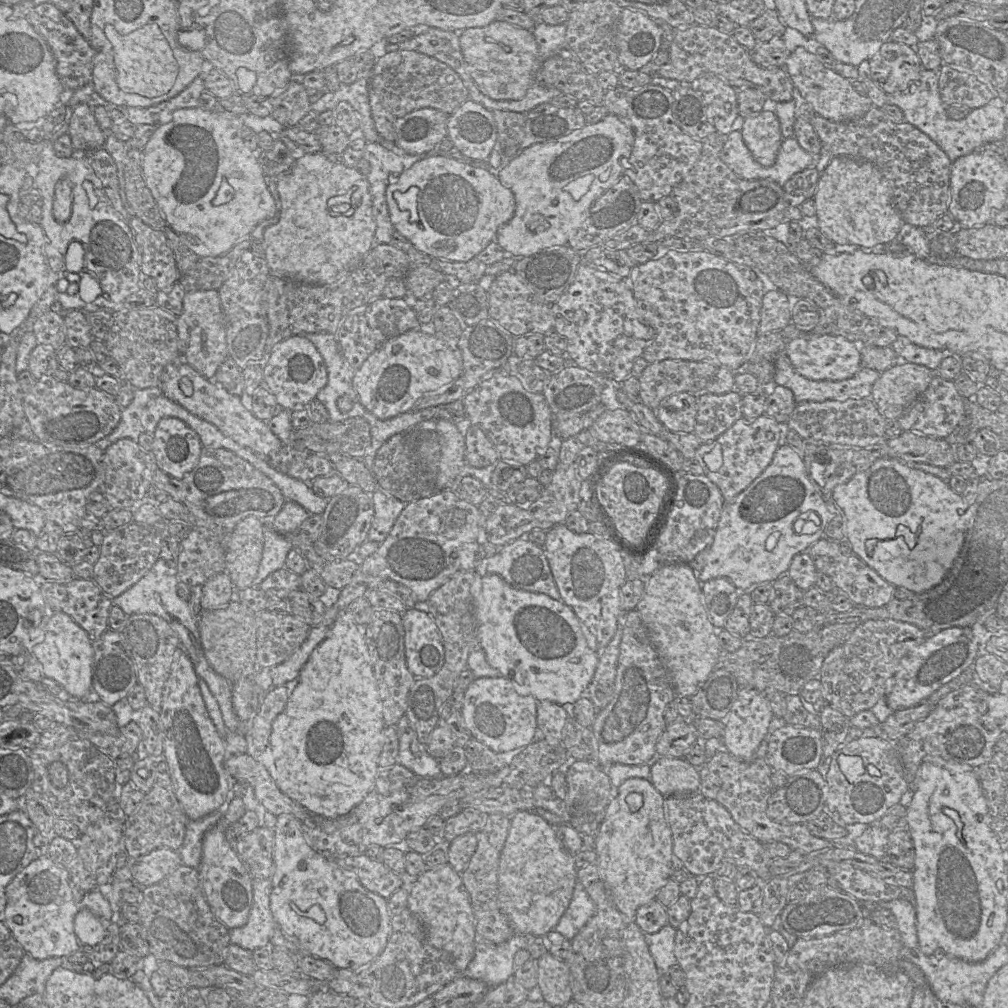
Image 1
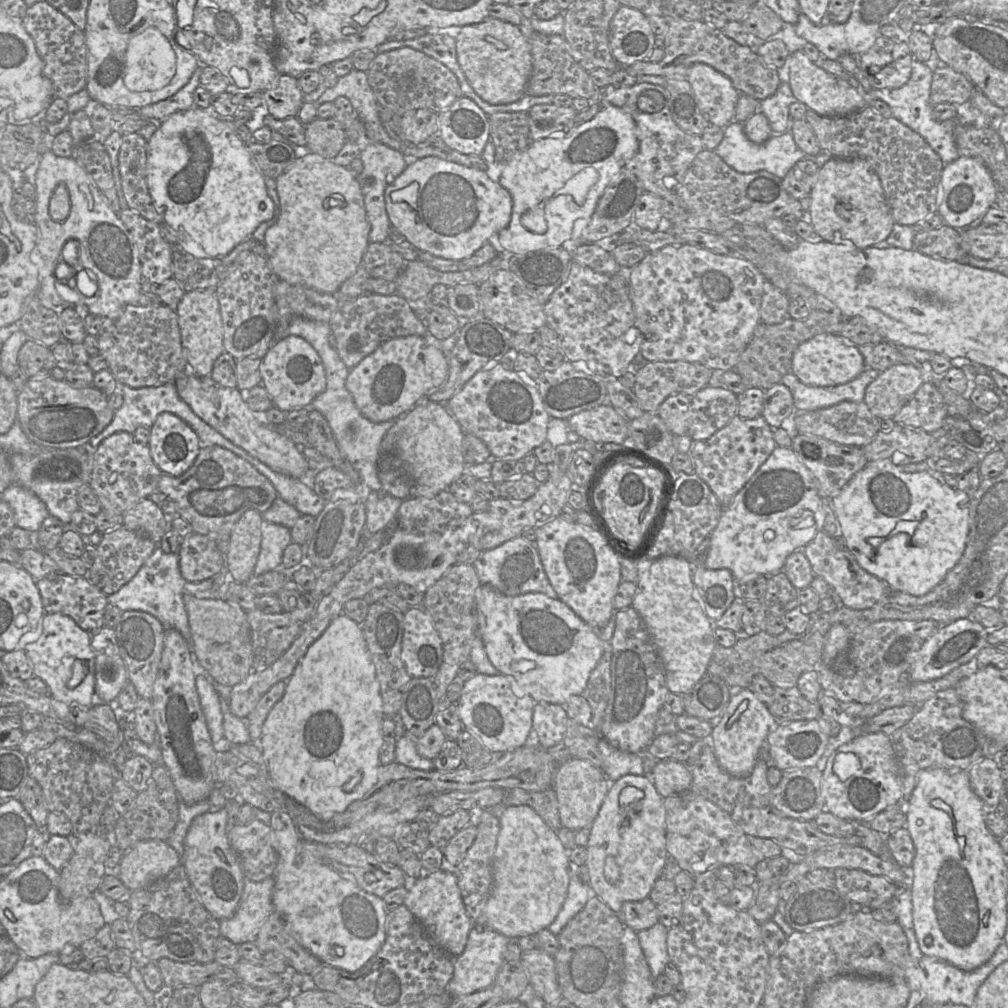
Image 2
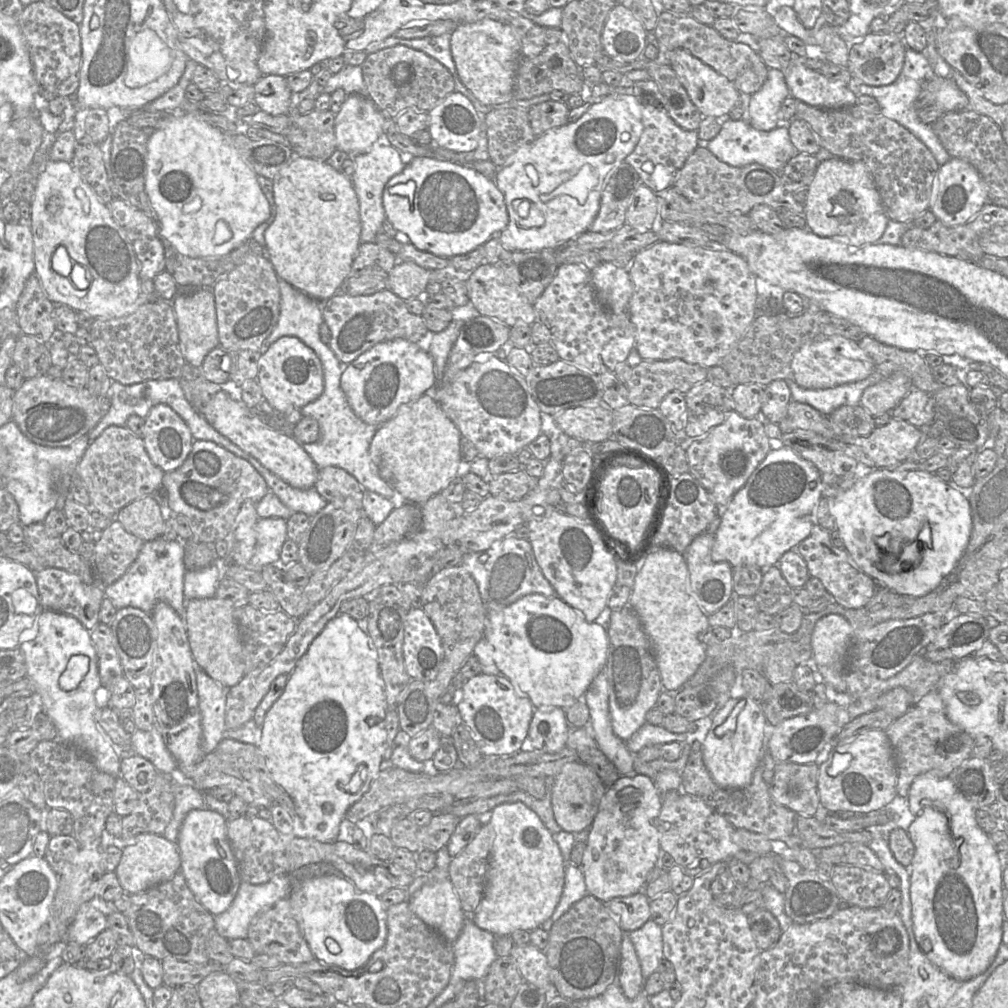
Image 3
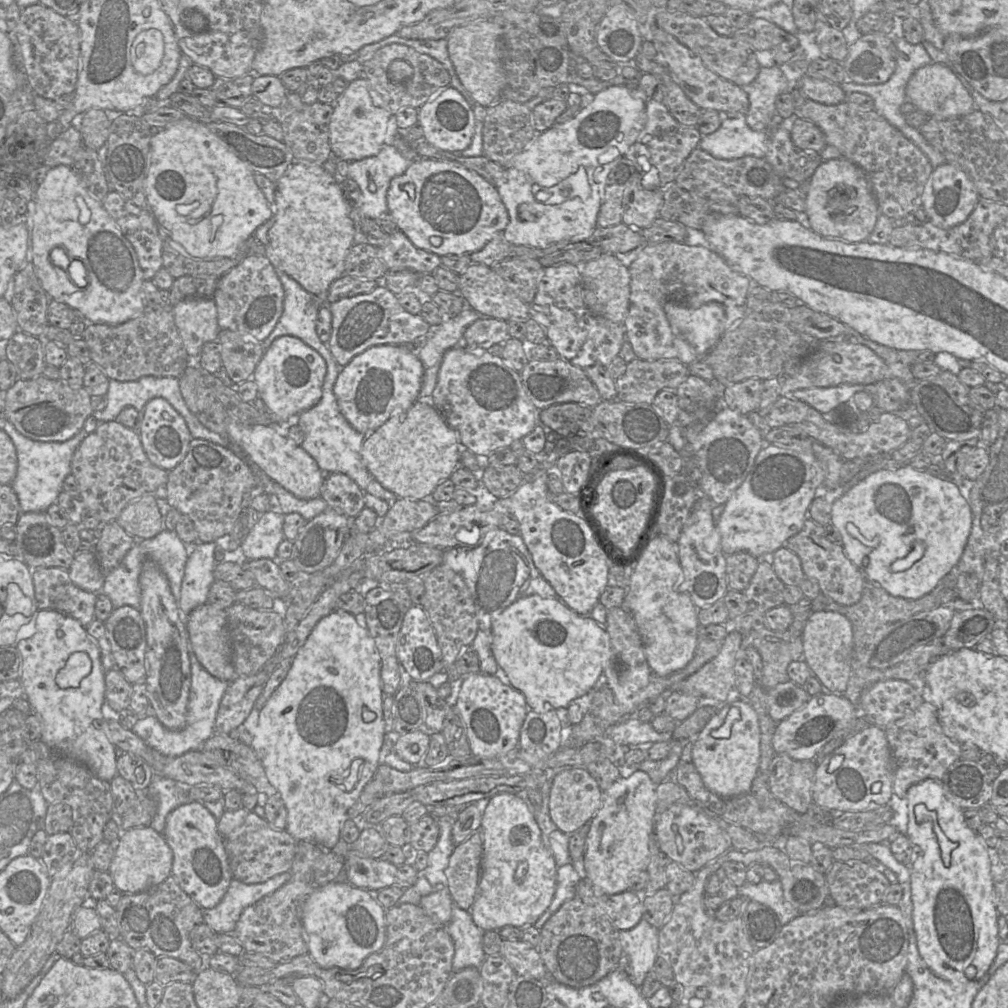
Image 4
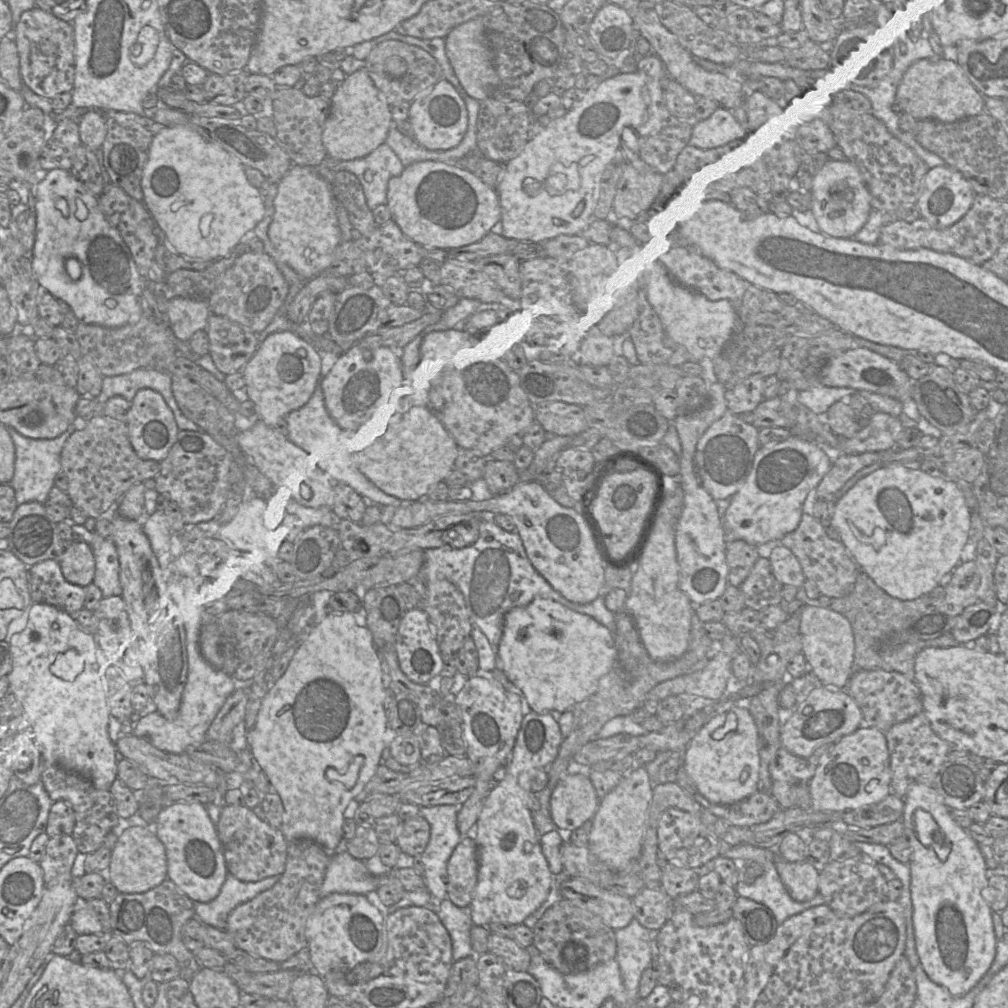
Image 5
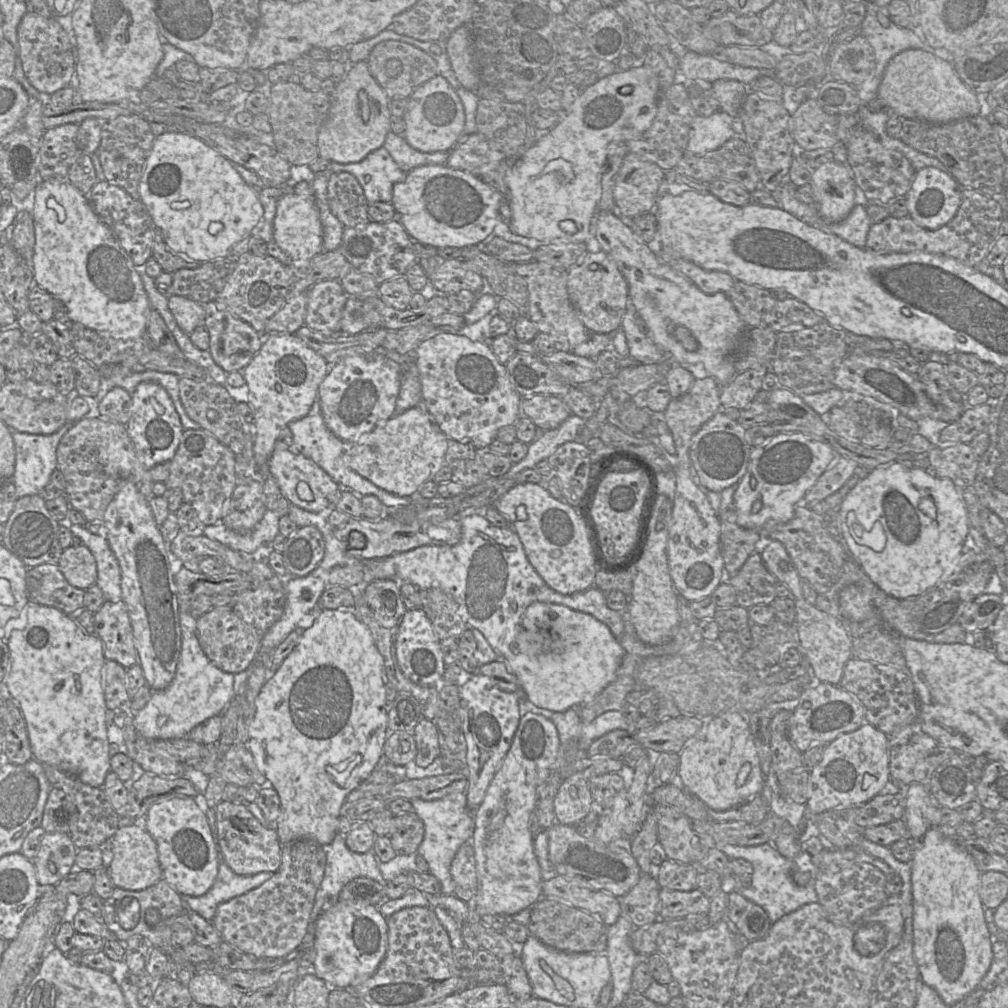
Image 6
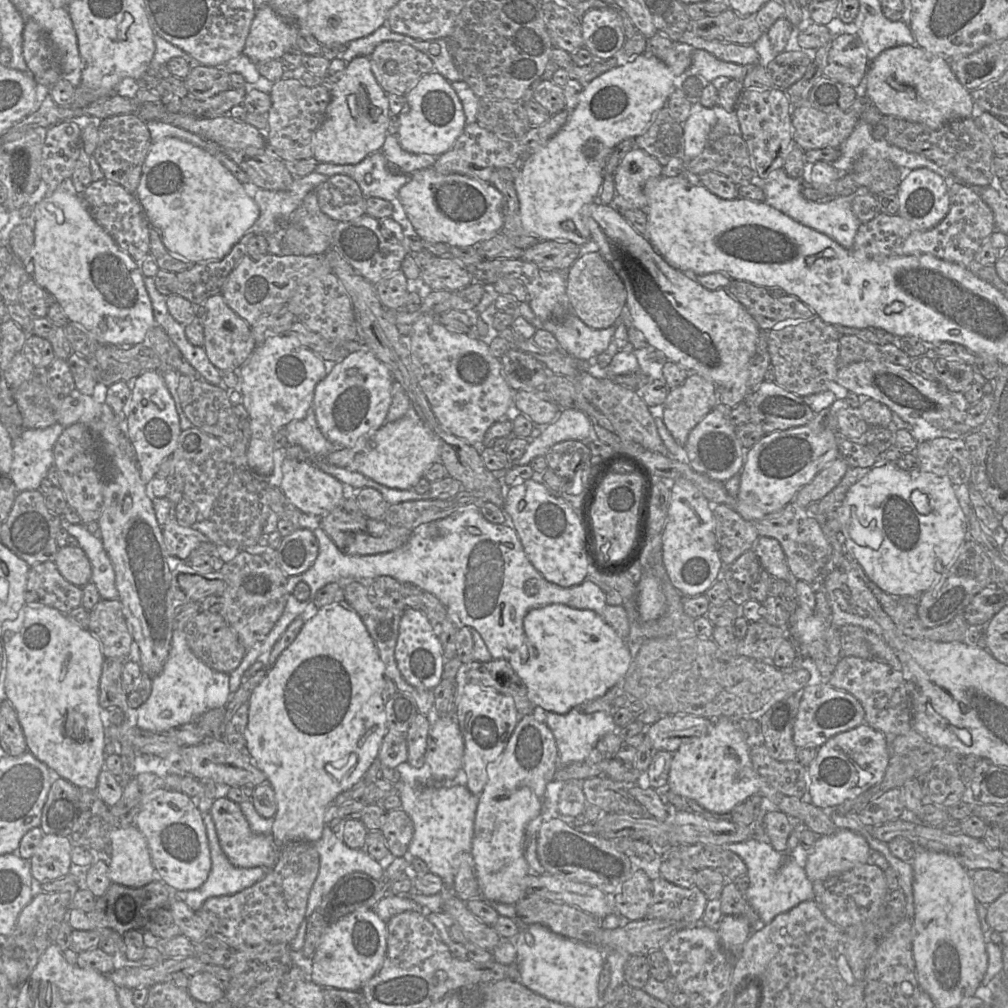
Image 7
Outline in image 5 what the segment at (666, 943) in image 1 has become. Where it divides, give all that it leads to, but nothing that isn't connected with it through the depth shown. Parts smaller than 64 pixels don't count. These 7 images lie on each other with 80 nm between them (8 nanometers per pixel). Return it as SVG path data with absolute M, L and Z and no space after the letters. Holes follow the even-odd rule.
M635 918L628 926L615 930L617 961L624 986L631 999L639 997L639 982L643 971L651 967L655 953L655 934Z

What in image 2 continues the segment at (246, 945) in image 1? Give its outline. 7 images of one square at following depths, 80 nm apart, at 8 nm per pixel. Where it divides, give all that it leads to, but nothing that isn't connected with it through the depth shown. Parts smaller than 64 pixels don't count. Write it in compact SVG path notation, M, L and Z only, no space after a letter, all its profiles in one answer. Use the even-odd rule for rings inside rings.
M273 877L258 882L245 878L234 915L219 923L221 936L236 945L254 942L262 925L274 911L274 885Z

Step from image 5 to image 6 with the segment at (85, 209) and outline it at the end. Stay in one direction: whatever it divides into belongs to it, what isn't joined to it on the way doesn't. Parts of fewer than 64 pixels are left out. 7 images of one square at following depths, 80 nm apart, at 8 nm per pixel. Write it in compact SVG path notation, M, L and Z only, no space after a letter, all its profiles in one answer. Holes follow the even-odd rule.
M42 180L35 189L33 220L35 247L30 265L34 283L52 297L61 300L74 323L80 323L99 332L106 332L109 336L122 340L136 339L146 335L151 306L141 281L141 270L133 264L111 229L93 212L86 196L67 180ZM49 198L54 198L64 207L66 212L64 222L60 223L57 213L47 207Z

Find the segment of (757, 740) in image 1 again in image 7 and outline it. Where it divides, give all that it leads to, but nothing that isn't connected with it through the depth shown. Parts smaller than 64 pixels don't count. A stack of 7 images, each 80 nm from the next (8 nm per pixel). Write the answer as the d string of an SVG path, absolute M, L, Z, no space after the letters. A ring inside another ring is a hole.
M719 717L714 720L710 731L687 739L673 753L667 788L675 794L692 799L712 813L729 813L736 805L745 802L751 796L760 796L759 775L753 769L749 751L747 735L740 729L738 721Z

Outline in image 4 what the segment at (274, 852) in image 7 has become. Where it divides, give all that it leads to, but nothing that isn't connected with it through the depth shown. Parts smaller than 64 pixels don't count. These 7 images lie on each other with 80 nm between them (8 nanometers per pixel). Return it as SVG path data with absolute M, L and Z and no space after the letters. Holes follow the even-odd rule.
M240 808L225 810L217 824L228 865L234 879L245 884L263 883L270 878L291 870L297 842L286 830L277 830L266 819L252 811Z

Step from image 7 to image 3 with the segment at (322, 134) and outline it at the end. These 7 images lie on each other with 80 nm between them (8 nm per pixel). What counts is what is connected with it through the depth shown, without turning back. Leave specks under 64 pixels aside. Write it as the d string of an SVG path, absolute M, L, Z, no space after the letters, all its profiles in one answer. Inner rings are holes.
M348 94L335 115L336 149L350 156L369 151L384 135L385 116L369 97Z

